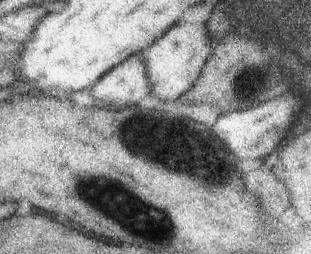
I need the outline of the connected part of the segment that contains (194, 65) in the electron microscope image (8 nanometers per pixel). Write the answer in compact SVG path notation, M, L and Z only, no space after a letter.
M207 22L202 24L179 24L171 26L154 44L141 50L147 77L151 84L151 95L169 103L190 92L197 76L200 76L215 42L211 41Z

